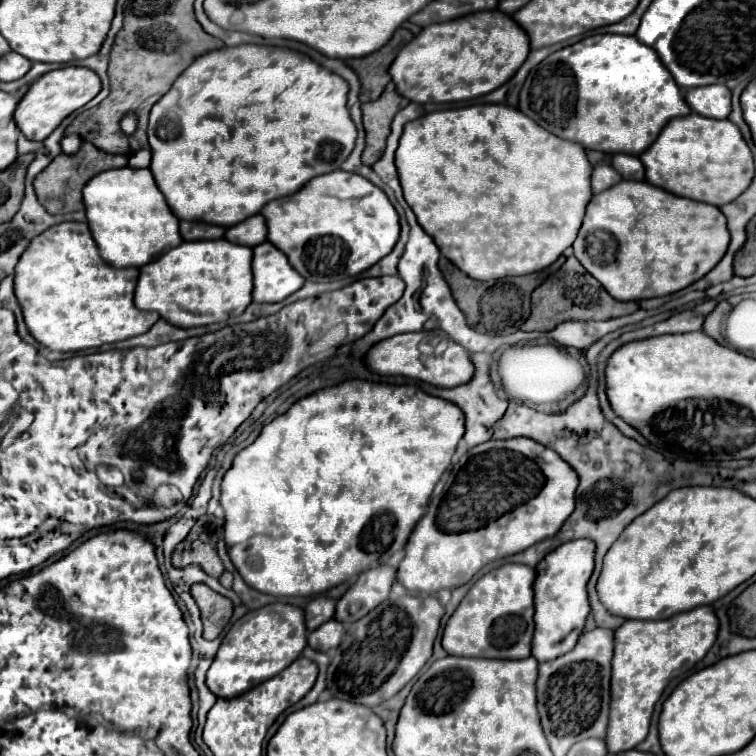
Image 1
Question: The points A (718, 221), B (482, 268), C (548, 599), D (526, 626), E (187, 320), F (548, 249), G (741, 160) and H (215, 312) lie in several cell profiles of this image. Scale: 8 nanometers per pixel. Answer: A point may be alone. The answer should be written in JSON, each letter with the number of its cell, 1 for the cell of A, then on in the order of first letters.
{"A":1,"B":2,"C":3,"D":4,"E":5,"F":2,"G":6,"H":5}

